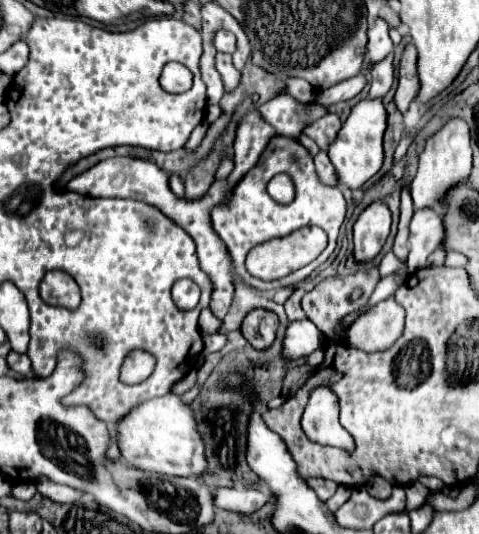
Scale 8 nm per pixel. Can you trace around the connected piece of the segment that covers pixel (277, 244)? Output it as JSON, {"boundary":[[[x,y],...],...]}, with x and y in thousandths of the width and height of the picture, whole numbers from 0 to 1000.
{"boundary":[[[662,423],[624,427],[591,446],[562,449],[562,453],[549,453],[537,464],[528,464],[516,479],[516,506],[520,506],[520,513],[528,513],[532,521],[545,521],[545,524],[578,524],[578,521],[591,521],[591,517],[641,498],[649,487],[658,487],[674,472],[678,457],[683,457],[683,442],[678,442],[674,427],[662,427]]]}

